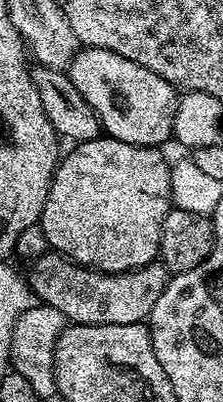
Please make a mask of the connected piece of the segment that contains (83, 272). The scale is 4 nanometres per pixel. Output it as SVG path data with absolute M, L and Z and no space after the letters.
M47 252L33 259L29 266L30 271L25 271L24 277L35 299L41 305L56 308L67 323L75 326L145 323L168 281L168 271L158 260L135 270L105 274L76 264L65 254Z

